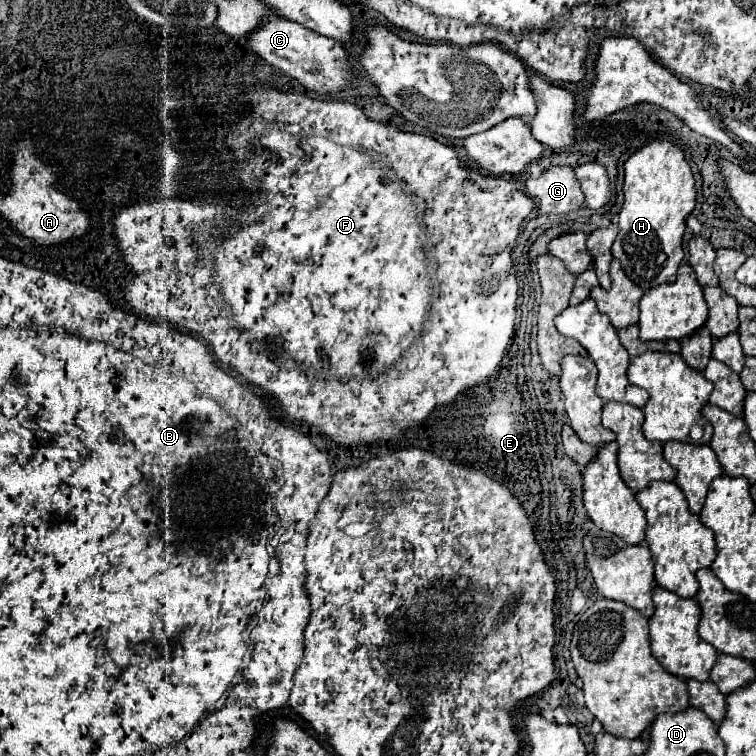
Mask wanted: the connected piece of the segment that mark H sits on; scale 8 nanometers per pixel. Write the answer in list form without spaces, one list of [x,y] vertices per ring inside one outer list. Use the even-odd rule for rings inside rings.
[[[654,140],[624,164],[624,206],[618,216],[620,234],[612,246],[612,254],[622,264],[626,276],[642,290],[676,280],[676,270],[684,258],[682,238],[686,218],[694,206],[694,176],[676,144]]]

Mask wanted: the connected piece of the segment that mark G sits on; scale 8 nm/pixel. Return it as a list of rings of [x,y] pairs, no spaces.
[[[548,168],[540,178],[528,178],[524,184],[542,214],[566,214],[584,206],[584,194],[572,168]]]

